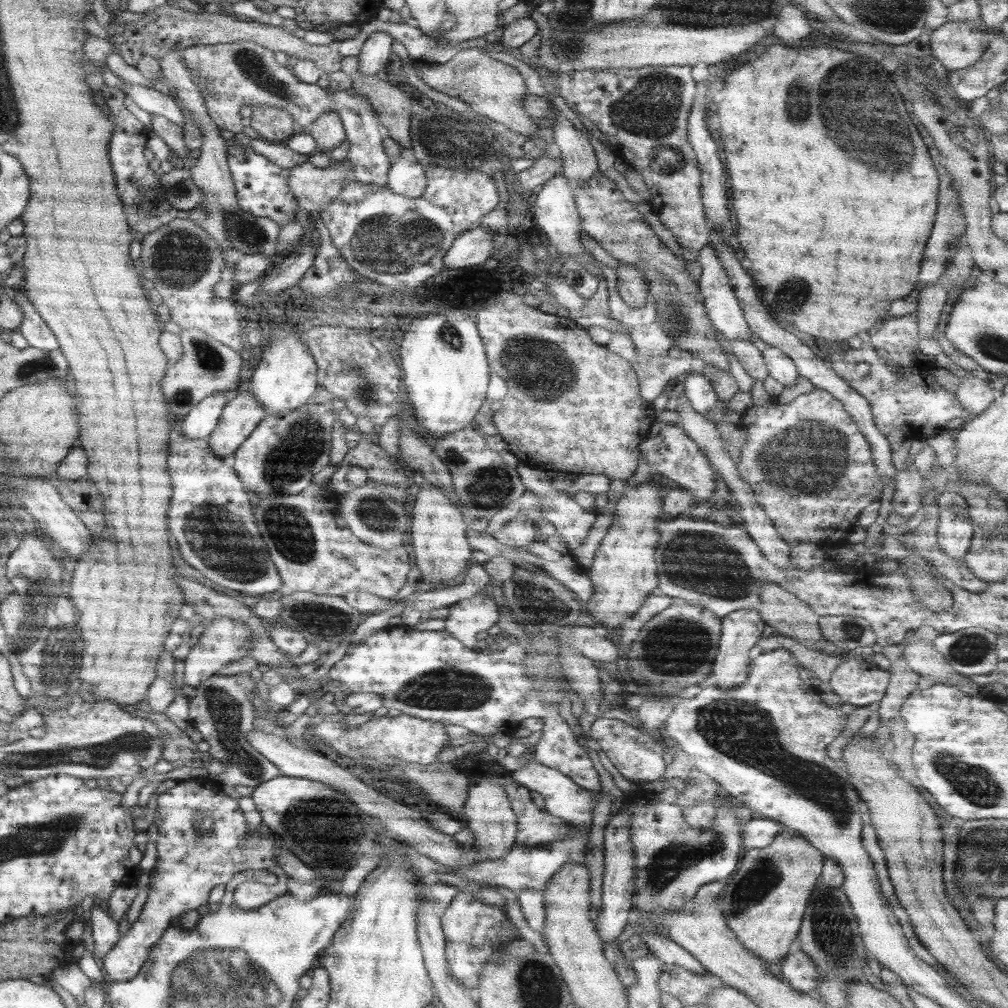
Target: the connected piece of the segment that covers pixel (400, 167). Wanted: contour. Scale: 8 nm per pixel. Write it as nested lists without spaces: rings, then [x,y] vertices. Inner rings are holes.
[[[401,154],[401,158],[390,165],[386,185],[396,194],[408,198],[419,197],[426,188],[425,167],[410,154]]]

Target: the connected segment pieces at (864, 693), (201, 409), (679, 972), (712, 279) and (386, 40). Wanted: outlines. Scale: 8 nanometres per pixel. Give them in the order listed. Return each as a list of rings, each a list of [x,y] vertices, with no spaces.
[[[844,656],[829,683],[832,692],[843,700],[844,707],[851,709],[878,702],[889,685],[890,675],[871,661],[848,660]]]
[[[212,394],[204,398],[182,418],[181,430],[178,433],[189,439],[208,439],[226,404],[224,394]]]
[[[663,964],[658,984],[661,992],[672,994],[683,1006],[702,1005],[710,991],[723,985],[709,971],[705,974],[694,974],[675,964]]]
[[[707,244],[703,249],[698,251],[698,264],[702,268],[702,274],[699,279],[699,293],[703,297],[703,303],[707,317],[714,329],[724,335],[728,342],[736,342],[736,340],[748,340],[752,342],[748,323],[744,318],[742,307],[740,306],[738,297],[734,287],[730,284],[725,266],[722,264],[721,258],[718,258],[718,253]]]
[[[376,31],[368,37],[359,50],[359,73],[363,75],[376,75],[378,70],[386,67],[395,57],[391,50],[394,39],[391,34]]]

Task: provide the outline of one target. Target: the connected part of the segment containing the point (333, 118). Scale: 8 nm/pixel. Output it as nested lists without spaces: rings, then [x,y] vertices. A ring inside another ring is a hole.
[[[325,112],[310,126],[310,135],[314,138],[317,150],[322,154],[330,153],[346,139],[343,122],[337,112]]]

